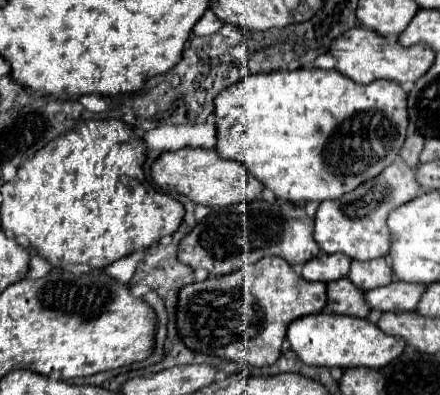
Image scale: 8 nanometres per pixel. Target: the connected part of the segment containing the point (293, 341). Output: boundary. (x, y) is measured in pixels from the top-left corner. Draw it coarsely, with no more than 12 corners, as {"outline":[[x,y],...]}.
{"outline":[[325,311],[295,319],[305,365],[381,369],[405,343],[367,319]]}

